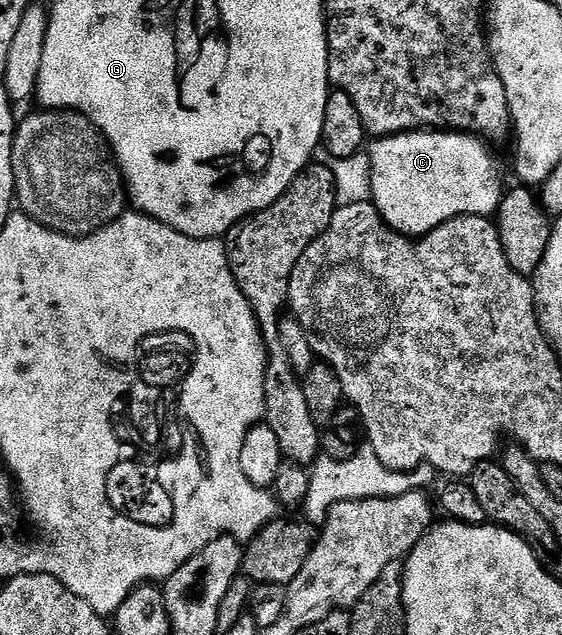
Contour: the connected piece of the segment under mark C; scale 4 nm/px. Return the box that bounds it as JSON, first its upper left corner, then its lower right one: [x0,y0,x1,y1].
[368,131,503,239]

